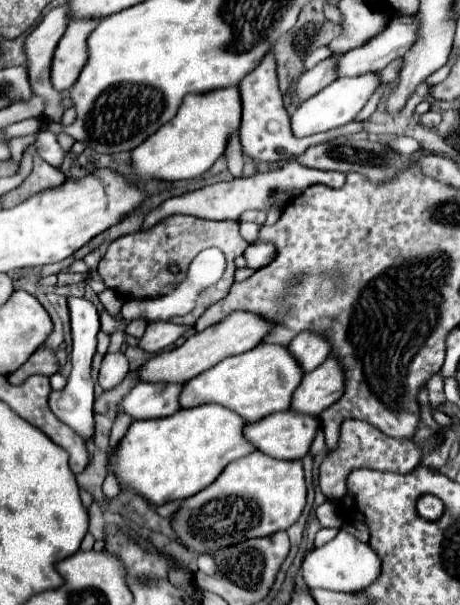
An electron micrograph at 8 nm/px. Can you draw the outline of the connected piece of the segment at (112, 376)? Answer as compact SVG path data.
M121 351L107 353L101 363L101 369L99 369L99 385L103 389L111 389L117 383L121 383L127 373L129 373L129 363L127 363L125 355Z

